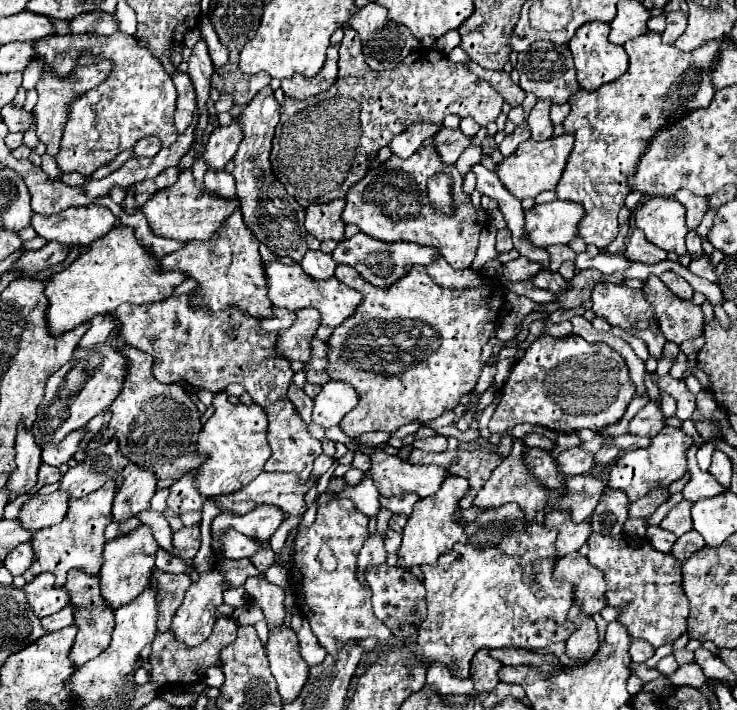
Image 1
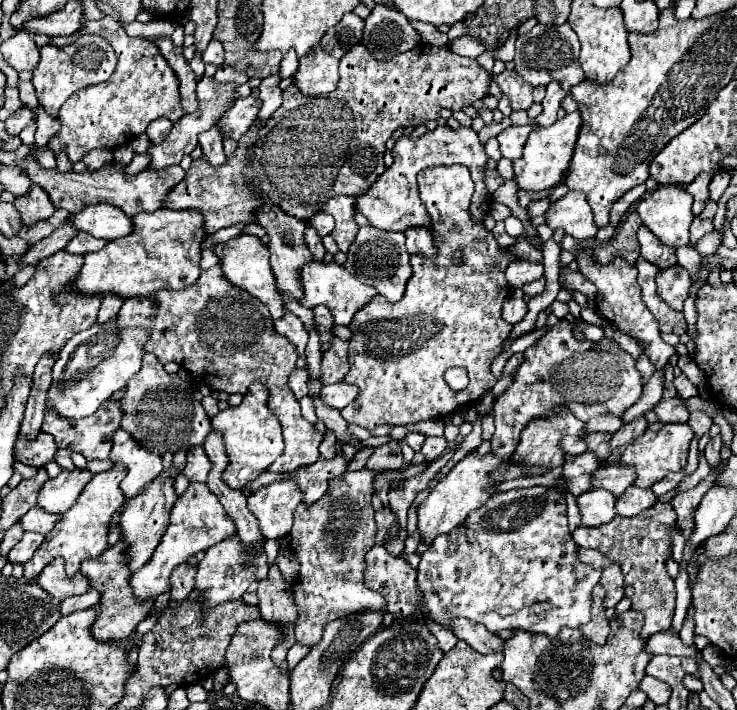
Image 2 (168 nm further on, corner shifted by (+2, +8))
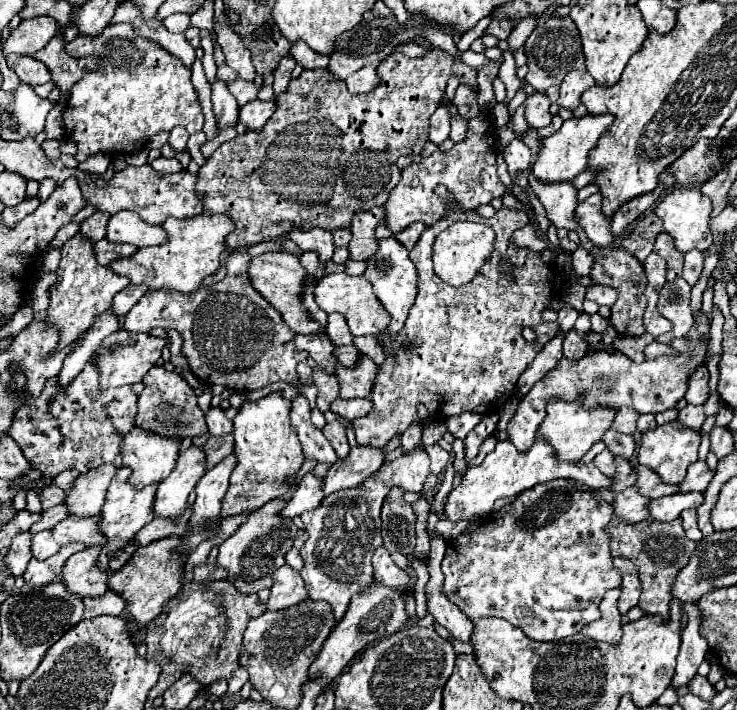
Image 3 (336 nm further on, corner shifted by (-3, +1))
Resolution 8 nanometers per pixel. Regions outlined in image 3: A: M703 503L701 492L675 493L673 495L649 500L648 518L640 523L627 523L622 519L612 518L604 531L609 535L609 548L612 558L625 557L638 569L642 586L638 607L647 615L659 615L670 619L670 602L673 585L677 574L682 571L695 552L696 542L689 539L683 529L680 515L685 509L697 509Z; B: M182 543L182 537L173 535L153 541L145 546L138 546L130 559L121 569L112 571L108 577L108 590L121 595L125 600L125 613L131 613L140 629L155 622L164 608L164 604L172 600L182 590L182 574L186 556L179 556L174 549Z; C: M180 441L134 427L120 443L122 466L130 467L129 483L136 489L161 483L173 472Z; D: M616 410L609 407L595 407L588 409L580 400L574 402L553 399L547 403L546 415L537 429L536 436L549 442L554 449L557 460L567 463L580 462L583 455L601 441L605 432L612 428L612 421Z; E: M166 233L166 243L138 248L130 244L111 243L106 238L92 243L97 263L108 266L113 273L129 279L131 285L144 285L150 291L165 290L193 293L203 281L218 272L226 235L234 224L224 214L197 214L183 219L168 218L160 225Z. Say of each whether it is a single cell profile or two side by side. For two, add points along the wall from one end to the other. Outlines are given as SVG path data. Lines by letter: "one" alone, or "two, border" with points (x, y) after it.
A: two, border (679, 517), (677, 516), (667, 521), (648, 518)
B: one
C: one
D: one
E: two, border (138, 250), (129, 256), (115, 258), (108, 266)

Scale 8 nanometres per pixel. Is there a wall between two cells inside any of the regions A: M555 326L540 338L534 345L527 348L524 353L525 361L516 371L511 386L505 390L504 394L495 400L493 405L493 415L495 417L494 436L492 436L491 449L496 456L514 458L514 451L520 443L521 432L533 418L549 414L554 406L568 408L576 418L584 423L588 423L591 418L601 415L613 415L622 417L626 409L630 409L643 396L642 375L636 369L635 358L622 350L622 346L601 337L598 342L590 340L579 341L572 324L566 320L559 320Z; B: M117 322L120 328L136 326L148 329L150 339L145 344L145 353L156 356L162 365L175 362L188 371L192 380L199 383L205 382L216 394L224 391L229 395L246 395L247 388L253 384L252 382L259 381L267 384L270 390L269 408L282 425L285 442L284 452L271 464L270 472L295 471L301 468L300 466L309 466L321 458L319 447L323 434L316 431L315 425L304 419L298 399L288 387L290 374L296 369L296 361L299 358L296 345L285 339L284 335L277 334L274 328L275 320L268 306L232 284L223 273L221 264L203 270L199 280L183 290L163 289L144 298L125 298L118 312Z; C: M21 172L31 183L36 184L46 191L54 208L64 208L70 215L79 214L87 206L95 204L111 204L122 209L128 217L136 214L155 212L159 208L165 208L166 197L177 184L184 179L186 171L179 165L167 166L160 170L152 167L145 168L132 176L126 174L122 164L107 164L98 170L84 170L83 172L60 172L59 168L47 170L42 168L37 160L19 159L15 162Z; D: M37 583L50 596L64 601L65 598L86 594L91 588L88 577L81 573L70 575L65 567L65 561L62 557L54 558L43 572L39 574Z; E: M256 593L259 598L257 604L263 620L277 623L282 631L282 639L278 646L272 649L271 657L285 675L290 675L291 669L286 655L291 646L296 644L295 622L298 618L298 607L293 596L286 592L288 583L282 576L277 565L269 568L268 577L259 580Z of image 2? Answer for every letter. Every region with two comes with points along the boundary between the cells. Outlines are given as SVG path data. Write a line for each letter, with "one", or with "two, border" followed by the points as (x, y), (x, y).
A: one
B: one
C: one
D: one
E: one

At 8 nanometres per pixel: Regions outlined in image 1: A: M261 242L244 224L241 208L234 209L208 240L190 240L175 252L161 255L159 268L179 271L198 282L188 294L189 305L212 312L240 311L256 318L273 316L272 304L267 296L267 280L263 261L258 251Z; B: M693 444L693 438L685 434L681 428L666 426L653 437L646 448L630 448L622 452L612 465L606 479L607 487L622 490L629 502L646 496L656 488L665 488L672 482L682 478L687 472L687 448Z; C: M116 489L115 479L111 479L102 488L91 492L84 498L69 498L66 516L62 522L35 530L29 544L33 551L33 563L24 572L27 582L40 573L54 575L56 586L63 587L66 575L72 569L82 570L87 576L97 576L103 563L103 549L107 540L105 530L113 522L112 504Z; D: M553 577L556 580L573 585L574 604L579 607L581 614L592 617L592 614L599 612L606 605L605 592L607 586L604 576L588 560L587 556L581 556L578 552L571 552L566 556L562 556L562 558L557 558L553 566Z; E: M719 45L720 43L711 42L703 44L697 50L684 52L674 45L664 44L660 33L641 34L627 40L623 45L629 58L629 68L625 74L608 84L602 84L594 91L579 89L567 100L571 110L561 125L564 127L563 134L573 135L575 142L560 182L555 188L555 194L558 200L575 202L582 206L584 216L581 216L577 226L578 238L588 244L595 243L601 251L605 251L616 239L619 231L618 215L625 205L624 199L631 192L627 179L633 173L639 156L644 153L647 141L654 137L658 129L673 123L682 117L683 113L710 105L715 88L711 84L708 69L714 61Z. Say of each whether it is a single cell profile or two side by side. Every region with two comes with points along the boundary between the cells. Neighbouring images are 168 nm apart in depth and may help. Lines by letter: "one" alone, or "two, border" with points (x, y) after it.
A: one
B: one
C: one
D: one
E: one

